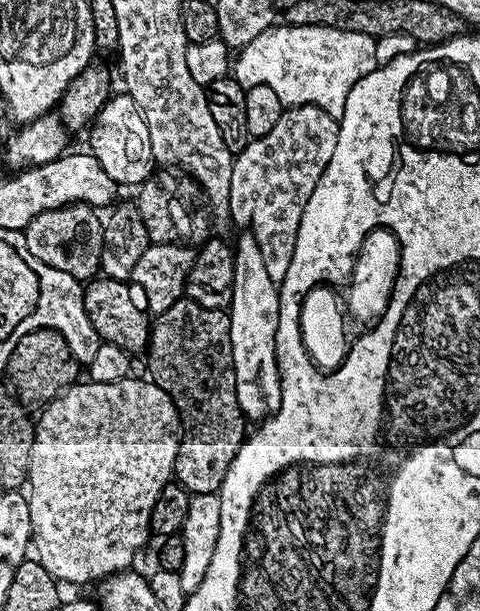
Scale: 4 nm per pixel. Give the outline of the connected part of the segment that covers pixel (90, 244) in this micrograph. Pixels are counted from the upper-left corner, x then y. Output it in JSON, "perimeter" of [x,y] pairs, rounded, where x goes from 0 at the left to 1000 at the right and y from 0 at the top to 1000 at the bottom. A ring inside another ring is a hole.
{"perimeter":[[[160,334],[131,337],[88,347],[63,360],[46,381],[54,390],[54,406],[71,412],[75,426],[92,435],[121,439],[121,445],[138,445],[169,458],[202,453],[213,419],[213,386],[217,363],[202,345],[190,337]]]}

